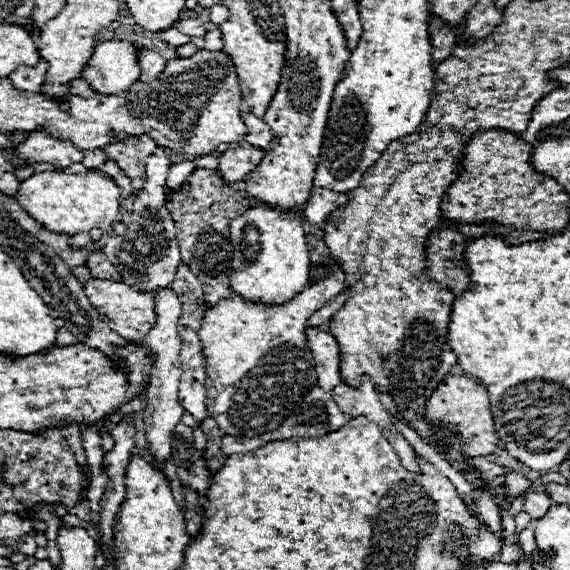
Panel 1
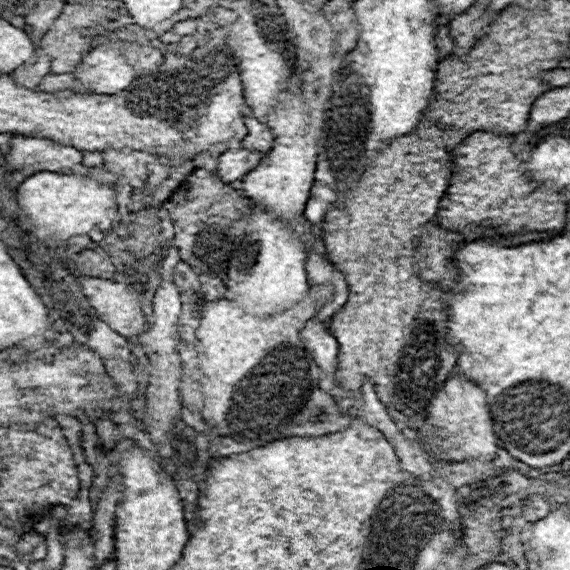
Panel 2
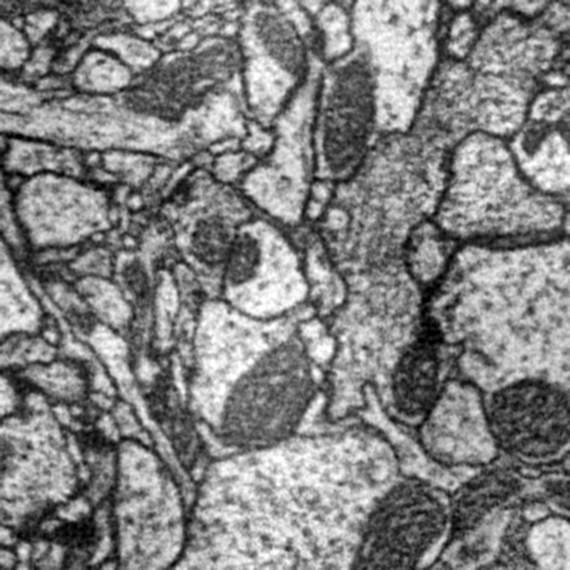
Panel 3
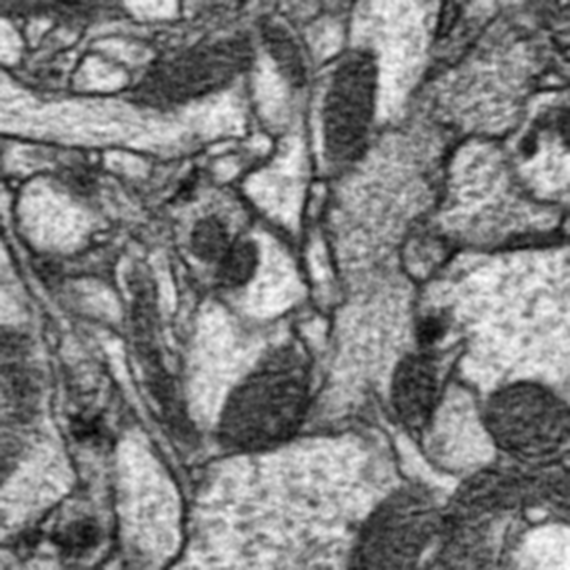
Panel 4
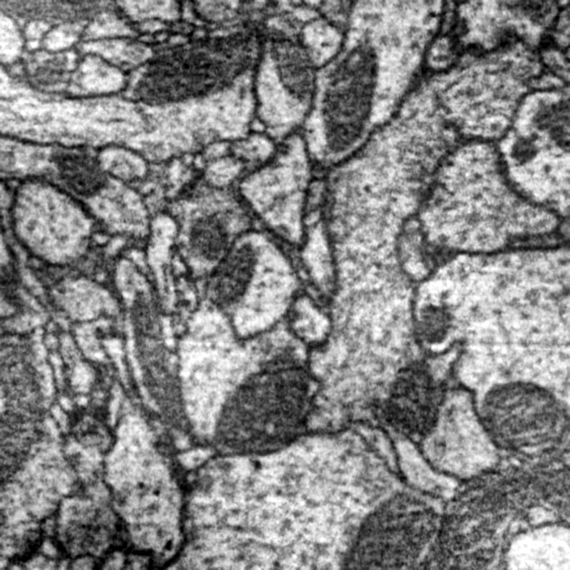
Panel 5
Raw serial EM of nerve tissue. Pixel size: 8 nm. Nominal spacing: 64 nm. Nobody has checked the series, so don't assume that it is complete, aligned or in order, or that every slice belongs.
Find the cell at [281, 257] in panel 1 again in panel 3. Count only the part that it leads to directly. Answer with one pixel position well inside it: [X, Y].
[265, 278]

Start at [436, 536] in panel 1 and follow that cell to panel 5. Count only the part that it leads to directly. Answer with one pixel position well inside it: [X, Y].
[322, 531]

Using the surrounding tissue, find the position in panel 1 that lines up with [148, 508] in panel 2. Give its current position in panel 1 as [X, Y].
[148, 508]

